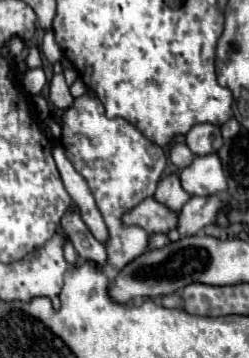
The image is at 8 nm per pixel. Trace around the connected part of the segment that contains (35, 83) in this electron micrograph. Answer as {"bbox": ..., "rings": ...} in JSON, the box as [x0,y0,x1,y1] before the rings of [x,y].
{"bbox":[23,69,47,95],"rings":[[[29,69],[29,71],[23,75],[23,87],[25,87],[31,95],[39,95],[45,83],[47,83],[47,79],[45,79],[43,69]]]}

